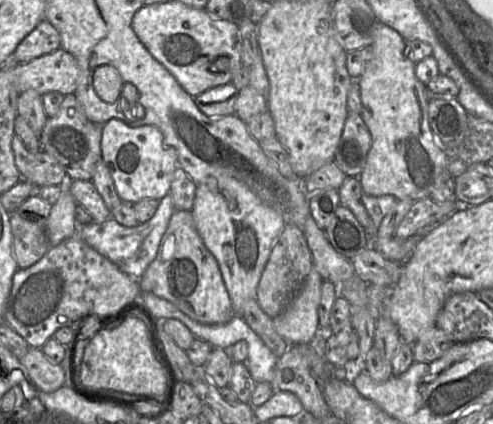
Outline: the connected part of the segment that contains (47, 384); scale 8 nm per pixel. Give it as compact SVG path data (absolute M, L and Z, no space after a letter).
M29 347L28 352L19 358L20 363L26 368L28 376L33 384L43 392L51 393L64 386L65 372L60 364L53 363L41 350L41 348Z

